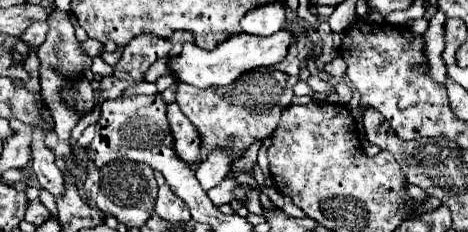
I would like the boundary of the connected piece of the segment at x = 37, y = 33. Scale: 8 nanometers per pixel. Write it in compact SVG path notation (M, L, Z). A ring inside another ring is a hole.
M36 21L32 23L24 33L22 33L22 39L28 43L28 45L42 45L44 39L46 39L46 33L48 33L48 23L42 23L42 21Z

